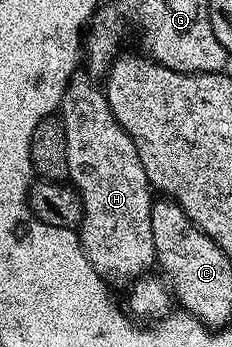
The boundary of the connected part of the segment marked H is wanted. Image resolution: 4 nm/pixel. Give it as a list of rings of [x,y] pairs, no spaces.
[[[87,74],[72,76],[61,105],[61,119],[65,126],[65,154],[69,154],[67,175],[70,183],[79,191],[83,203],[83,221],[79,223],[77,229],[79,245],[83,248],[85,258],[89,258],[93,270],[97,270],[97,274],[104,280],[134,282],[148,275],[157,264],[151,217],[153,189],[147,182],[141,158],[137,158],[137,146],[133,146],[133,138],[129,138],[129,134],[121,130],[117,118],[113,118],[106,91],[94,83],[98,84]]]

